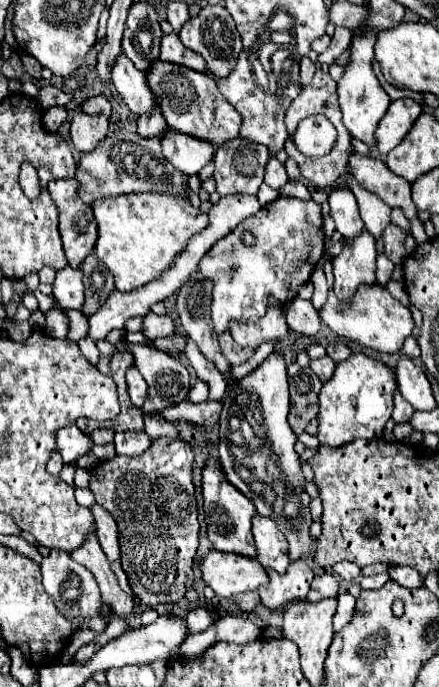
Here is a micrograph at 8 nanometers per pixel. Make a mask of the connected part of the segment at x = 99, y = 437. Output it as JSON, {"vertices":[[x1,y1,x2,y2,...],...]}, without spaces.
{"vertices":[[96,429,90,433,90,439,96,441,96,445,108,445,108,443,114,443,114,431,112,429]]}

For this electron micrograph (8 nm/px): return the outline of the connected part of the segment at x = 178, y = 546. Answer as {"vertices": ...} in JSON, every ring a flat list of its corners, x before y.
{"vertices":[[160,437,138,457,116,455,110,461,100,461,90,471,90,489,96,503,110,511,120,529,120,553,122,569,128,575,134,595,146,607,156,607,160,603,176,603,184,599,186,591,194,583,194,557,198,549,198,509,192,485,192,449,182,439]]}

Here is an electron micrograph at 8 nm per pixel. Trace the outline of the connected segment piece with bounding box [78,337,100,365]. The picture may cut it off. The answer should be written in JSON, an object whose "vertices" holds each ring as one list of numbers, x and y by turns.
{"vertices":[[86,337,86,339,82,339,80,343,78,343,78,347,80,347,80,351,82,351,82,355,92,363,92,365,96,365,98,363,98,357,100,357,100,353,98,353,98,349,96,349,96,345,94,345,94,341,90,341,90,337]]}

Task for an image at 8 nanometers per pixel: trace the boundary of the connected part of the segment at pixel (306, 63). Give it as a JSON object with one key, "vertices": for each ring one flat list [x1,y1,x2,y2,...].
{"vertices":[[304,57,304,59,302,59,302,65,300,65,300,77,302,77,302,85,304,85,304,87,312,81,314,69,316,69,314,61,310,61,310,57]]}

